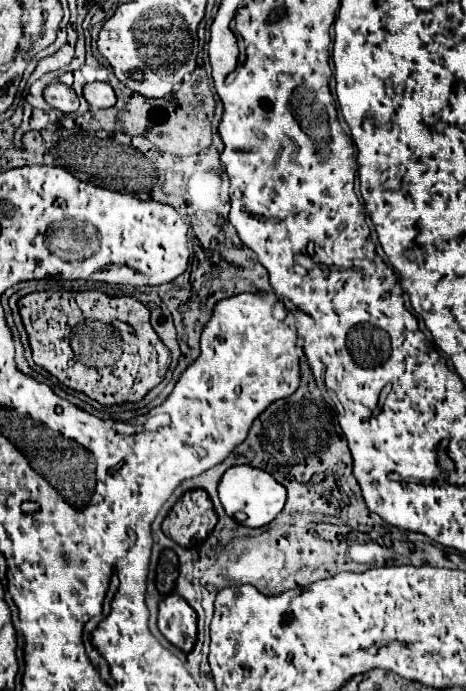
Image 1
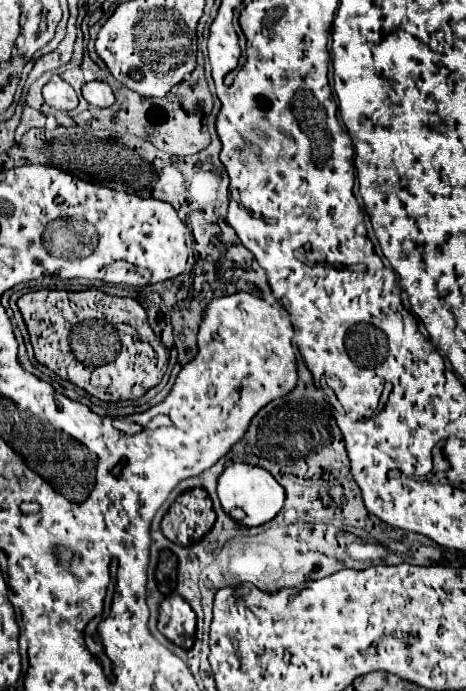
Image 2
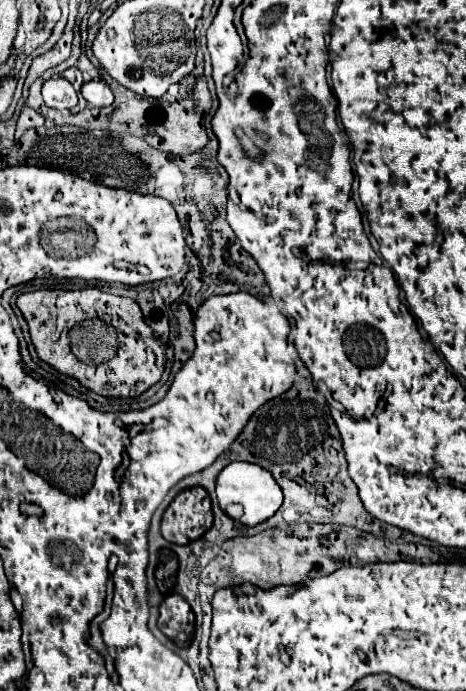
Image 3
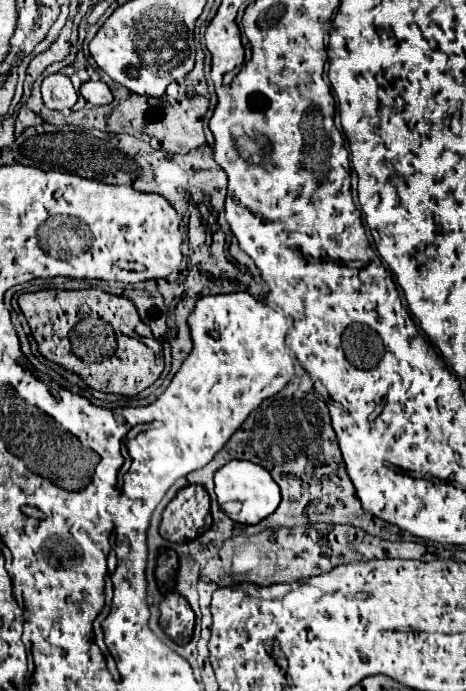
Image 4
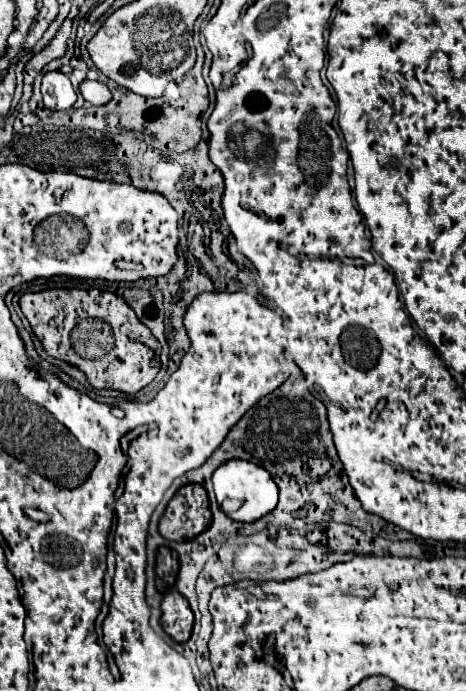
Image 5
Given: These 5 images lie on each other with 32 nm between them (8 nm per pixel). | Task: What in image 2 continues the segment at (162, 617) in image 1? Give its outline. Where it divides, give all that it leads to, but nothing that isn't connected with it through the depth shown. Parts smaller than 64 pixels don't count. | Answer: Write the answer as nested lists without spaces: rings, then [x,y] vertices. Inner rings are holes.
[[[170,594],[161,602],[158,630],[176,646],[192,648],[196,634],[196,614],[182,596]]]

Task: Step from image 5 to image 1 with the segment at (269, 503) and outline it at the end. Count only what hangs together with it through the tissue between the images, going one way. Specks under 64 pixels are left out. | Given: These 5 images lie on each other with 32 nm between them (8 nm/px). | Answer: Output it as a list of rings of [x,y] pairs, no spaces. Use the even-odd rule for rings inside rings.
[[[232,466],[224,472],[218,484],[218,496],[228,516],[234,512],[244,512],[248,518],[242,522],[248,528],[260,528],[272,522],[286,504],[286,488],[278,484],[266,470],[252,466]]]

